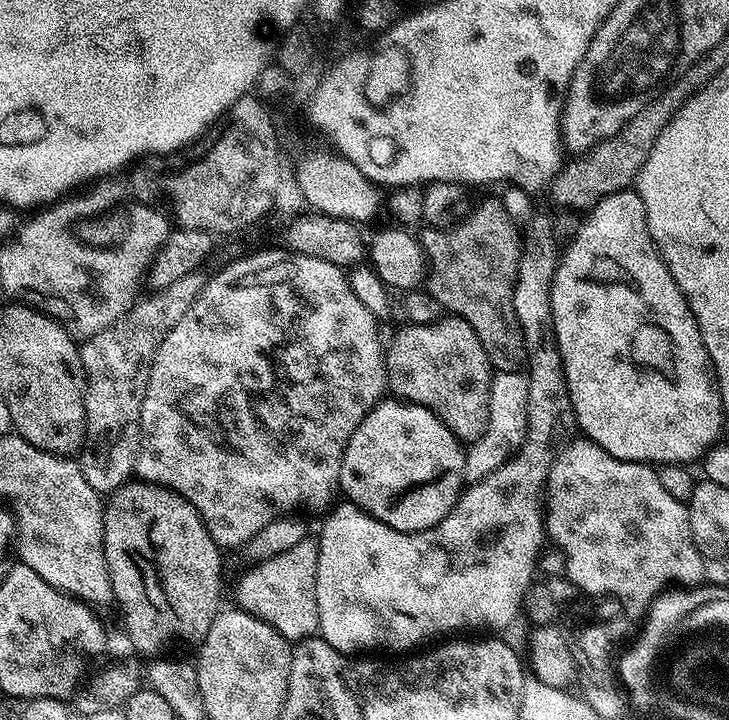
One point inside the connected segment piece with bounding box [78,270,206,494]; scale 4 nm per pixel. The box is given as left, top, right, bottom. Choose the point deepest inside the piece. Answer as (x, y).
(117, 360)

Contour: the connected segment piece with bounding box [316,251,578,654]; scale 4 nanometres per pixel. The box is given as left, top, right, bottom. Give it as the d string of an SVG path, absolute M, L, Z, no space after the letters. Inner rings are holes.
M521 251L520 269L514 286L514 314L518 314L528 355L528 429L512 459L486 478L469 483L446 518L421 532L394 530L351 502L337 503L323 517L324 529L318 535L320 553L316 575L318 632L326 642L330 642L330 646L334 646L334 650L352 654L360 650L356 648L389 648L392 651L389 653L400 654L443 632L460 634L463 628L504 628L515 622L516 615L521 615L524 597L537 575L536 559L540 556L540 547L544 540L546 544L542 493L548 483L548 471L556 455L578 436L574 406L570 402L570 390L554 330L552 283L556 266L556 260L539 264Z

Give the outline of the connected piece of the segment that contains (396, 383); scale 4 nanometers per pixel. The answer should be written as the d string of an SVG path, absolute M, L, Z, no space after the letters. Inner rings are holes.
M451 314L441 315L430 324L408 322L404 326L386 344L386 371L391 395L430 410L455 434L457 440L477 440L486 430L490 418L490 386L494 375L486 350L482 350L482 342L478 342L478 334L474 334L472 327L461 316Z

